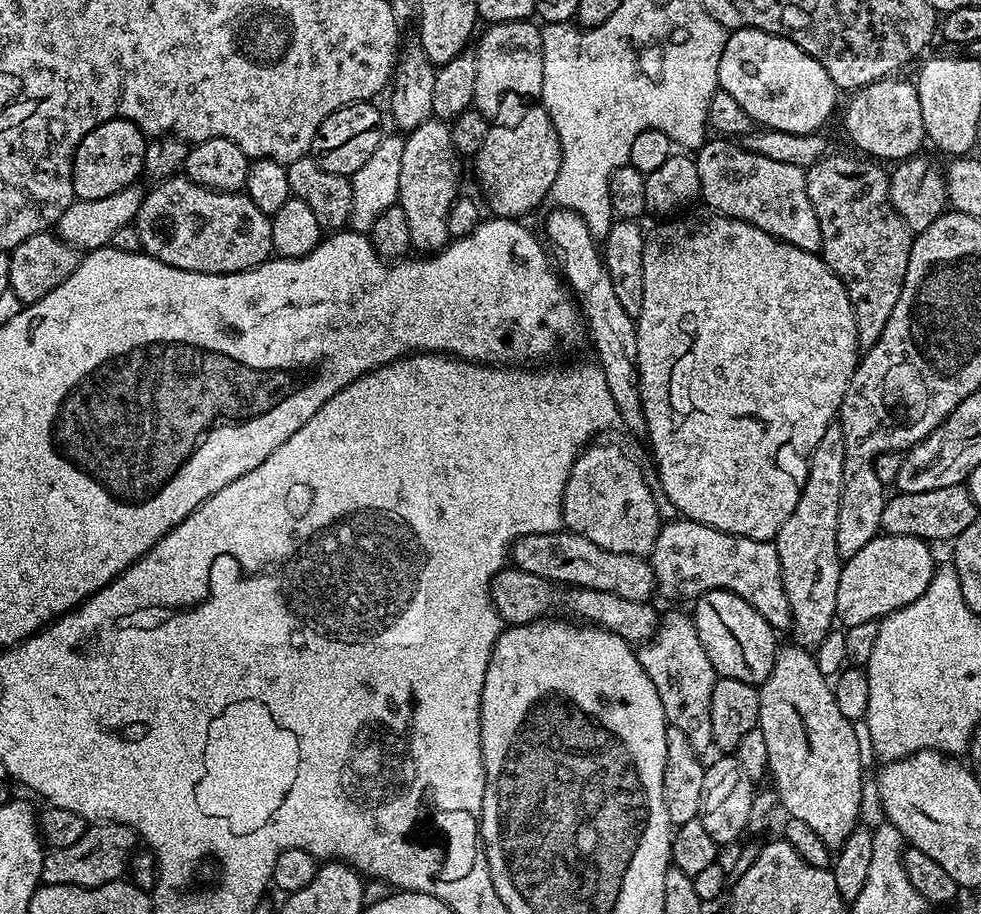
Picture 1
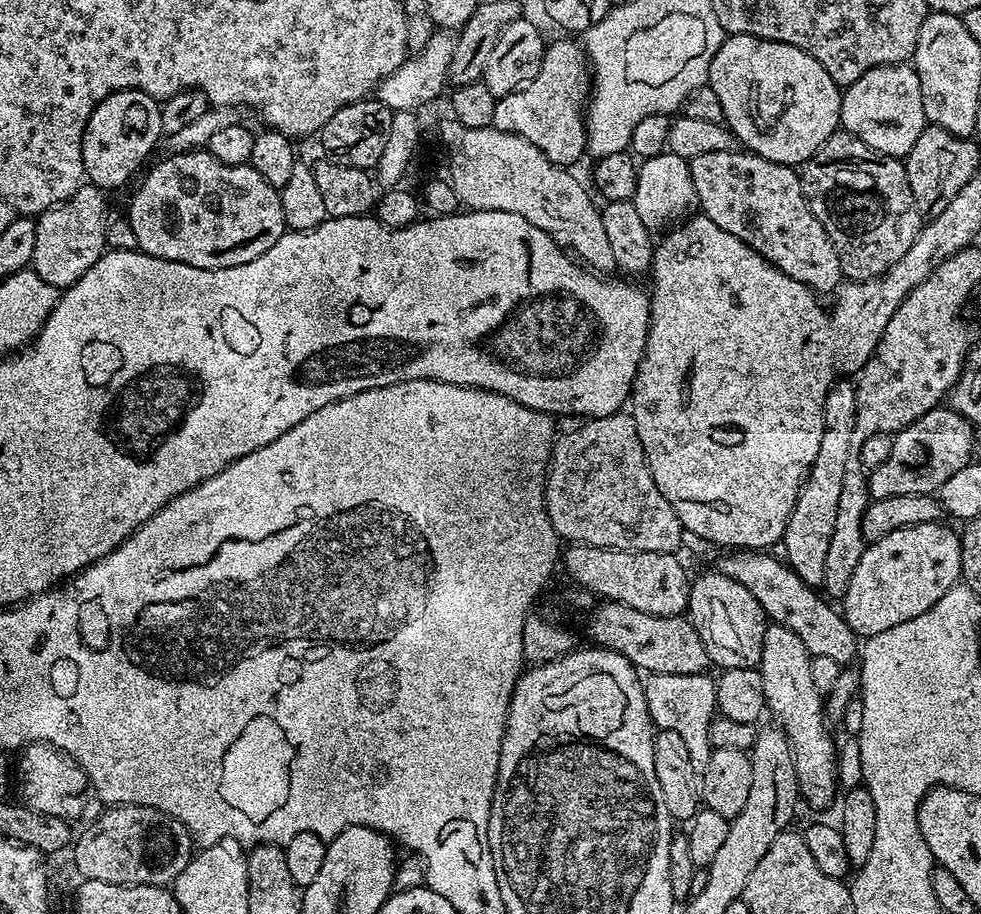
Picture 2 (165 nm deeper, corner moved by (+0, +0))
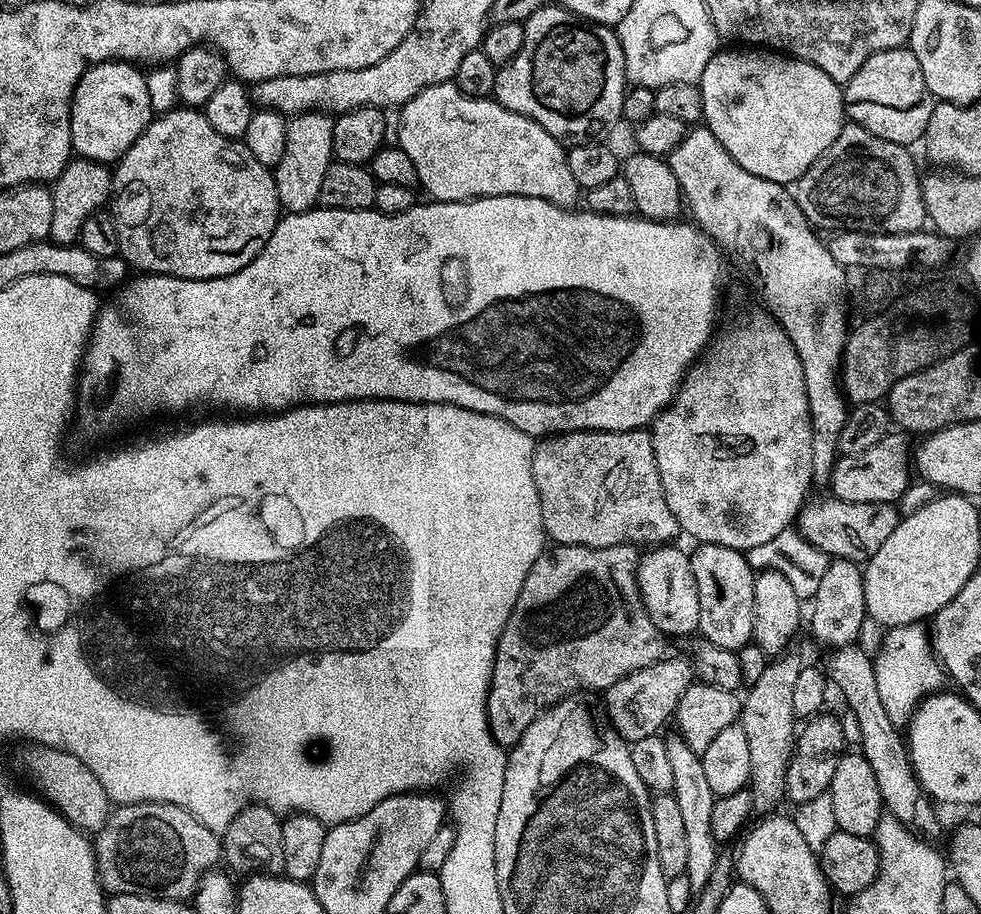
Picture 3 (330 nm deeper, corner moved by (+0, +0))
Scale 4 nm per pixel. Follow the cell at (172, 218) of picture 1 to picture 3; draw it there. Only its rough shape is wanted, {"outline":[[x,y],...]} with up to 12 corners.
{"outline":[[187,106],[115,161],[137,273],[245,268],[282,209],[273,169]]}

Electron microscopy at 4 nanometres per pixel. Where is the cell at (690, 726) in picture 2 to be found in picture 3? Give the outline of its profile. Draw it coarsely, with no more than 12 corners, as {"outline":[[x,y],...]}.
{"outline":[[678,736],[667,739],[693,891],[718,859],[710,830],[715,796],[704,762]]}

